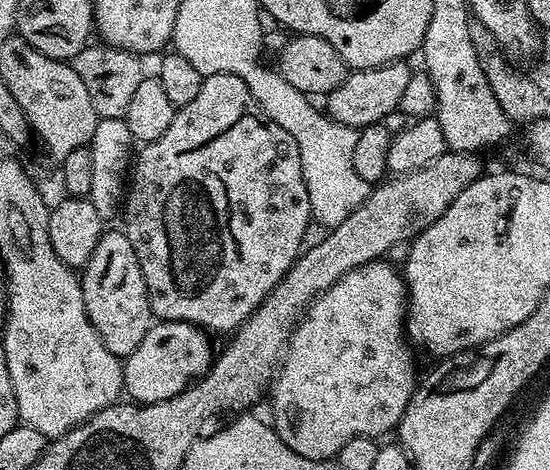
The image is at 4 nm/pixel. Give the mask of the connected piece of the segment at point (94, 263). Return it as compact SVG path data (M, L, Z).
M108 229L97 240L93 256L89 256L87 265L82 267L81 281L85 312L93 328L97 328L97 336L101 336L105 348L109 348L113 356L126 360L150 332L153 315L145 276L141 276L141 264L137 264L137 252L133 252L133 244L129 244L122 229Z

